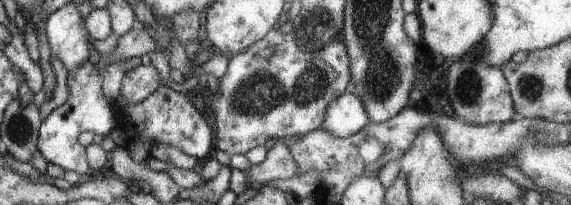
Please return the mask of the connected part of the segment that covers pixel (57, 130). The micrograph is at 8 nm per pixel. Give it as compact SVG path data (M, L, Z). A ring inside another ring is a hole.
M91 59L81 63L79 71L69 75L68 85L70 94L61 107L52 111L38 129L38 153L41 153L47 163L55 163L64 171L75 171L79 175L91 174L87 161L86 147L77 141L77 136L83 131L94 134L109 134L115 127L116 112L112 104L103 96L102 75L99 74L97 65ZM93 67L92 74L87 70Z

